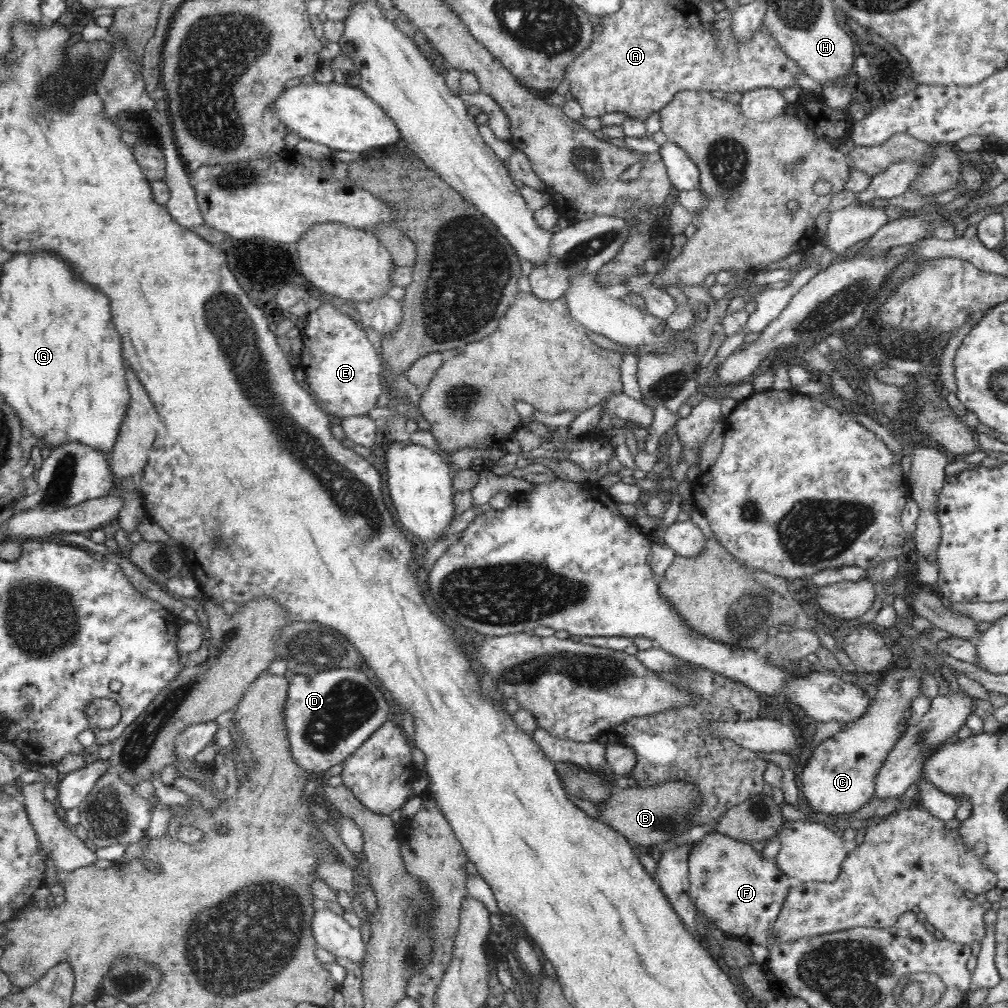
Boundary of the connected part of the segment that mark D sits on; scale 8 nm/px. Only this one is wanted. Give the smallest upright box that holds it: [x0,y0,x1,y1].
[282,668,390,777]

